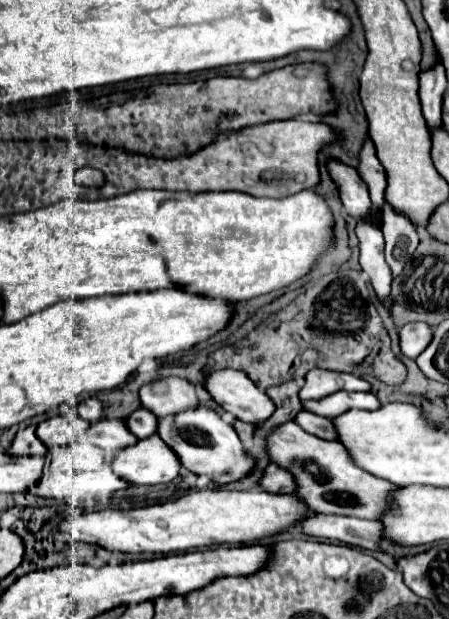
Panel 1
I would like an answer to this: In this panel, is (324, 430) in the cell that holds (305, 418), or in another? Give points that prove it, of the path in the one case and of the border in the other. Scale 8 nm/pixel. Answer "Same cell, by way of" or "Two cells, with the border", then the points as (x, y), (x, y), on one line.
Same cell, by way of (320, 431)

